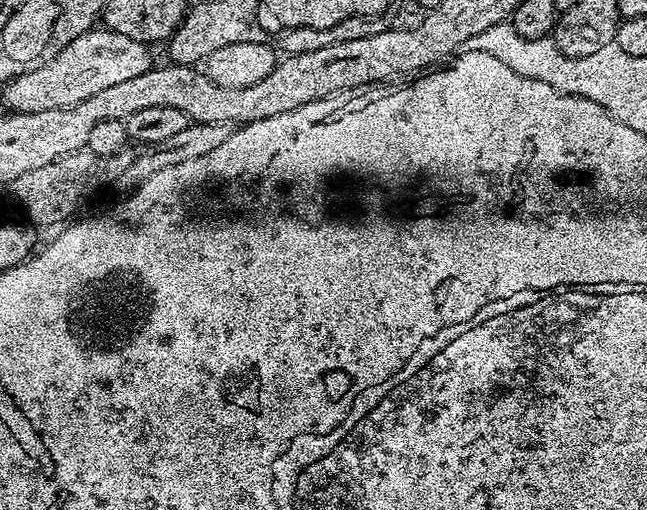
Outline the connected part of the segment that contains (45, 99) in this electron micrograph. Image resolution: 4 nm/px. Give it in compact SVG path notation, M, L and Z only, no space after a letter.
M94 26L86 34L78 34L74 42L62 46L50 62L38 66L38 70L32 70L30 74L15 76L13 80L3 85L4 100L9 104L12 112L41 112L42 110L58 110L69 108L94 94L115 86L118 82L126 82L129 78L138 78L138 74L146 74L154 66L154 60L148 57L149 45L134 42L134 38L126 38L126 34L118 34L114 30L103 26Z

